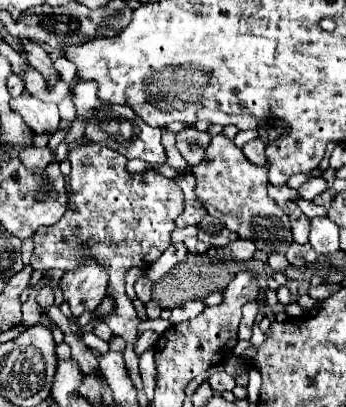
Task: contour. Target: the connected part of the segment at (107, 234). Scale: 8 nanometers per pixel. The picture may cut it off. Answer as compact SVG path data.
M87 144L71 150L69 160L73 196L57 224L41 226L35 232L31 266L35 270L75 270L79 266L77 248L81 242L87 242L91 256L109 272L107 290L115 300L113 312L105 314L103 322L111 328L111 332L125 338L127 344L135 344L141 320L133 302L125 294L125 274L131 268L141 270L141 276L135 282L135 292L143 304L149 302L153 282L147 278L147 270L173 244L171 232L175 230L175 218L183 212L183 192L173 178L155 170L129 174L125 170L125 156L99 144Z

